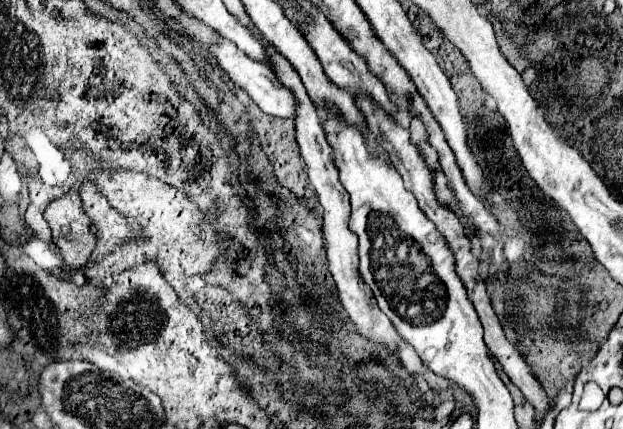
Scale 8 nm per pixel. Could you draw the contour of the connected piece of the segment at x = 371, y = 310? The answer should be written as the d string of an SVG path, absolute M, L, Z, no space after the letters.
M270 46L270 62L272 62L274 72L280 78L280 82L286 88L290 88L294 92L296 100L298 100L298 112L296 112L296 118L294 118L296 120L296 140L298 140L300 154L302 154L302 158L306 162L306 168L308 168L310 184L314 186L314 190L316 190L316 194L320 198L320 206L324 210L324 228L322 228L324 248L326 248L326 254L328 254L328 264L330 264L332 278L334 278L336 288L338 288L338 298L340 298L344 310L348 312L348 316L352 318L352 322L356 324L360 334L364 334L364 336L368 336L372 340L384 342L390 350L396 350L400 336L396 334L396 330L394 330L392 322L388 320L388 316L374 302L374 294L370 292L370 286L358 274L358 236L348 228L350 198L348 198L344 186L340 184L338 168L336 168L334 156L332 156L332 146L326 140L326 132L322 128L318 112L314 110L314 106L312 106L312 102L310 102L310 98L306 94L306 88L302 86L302 82L298 78L298 72L272 46Z

